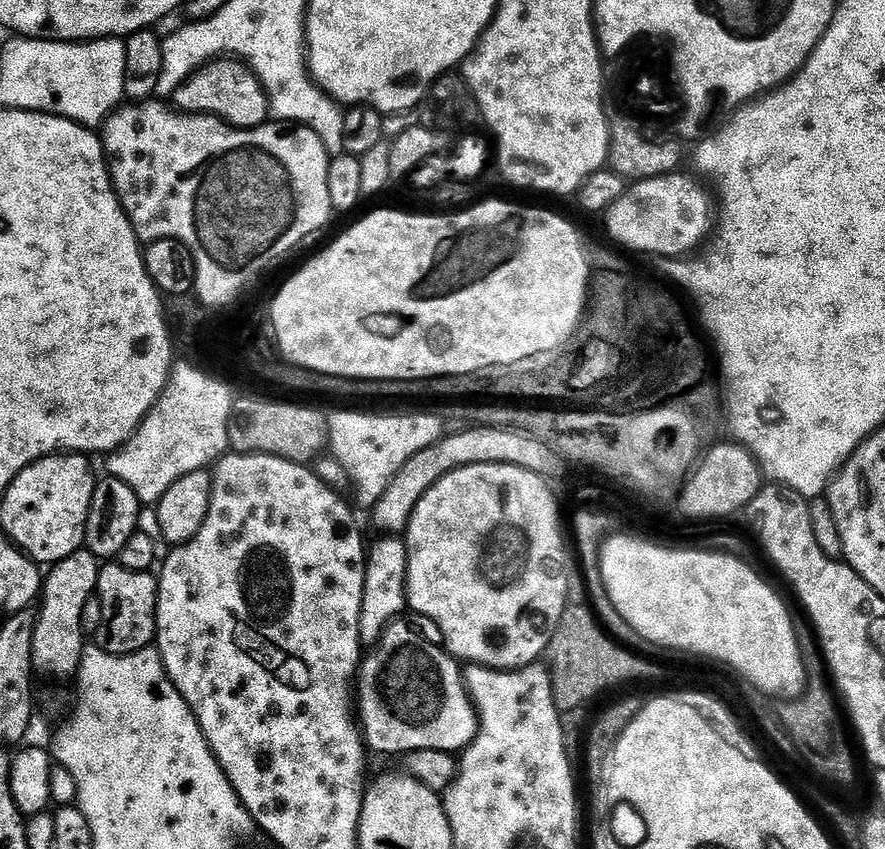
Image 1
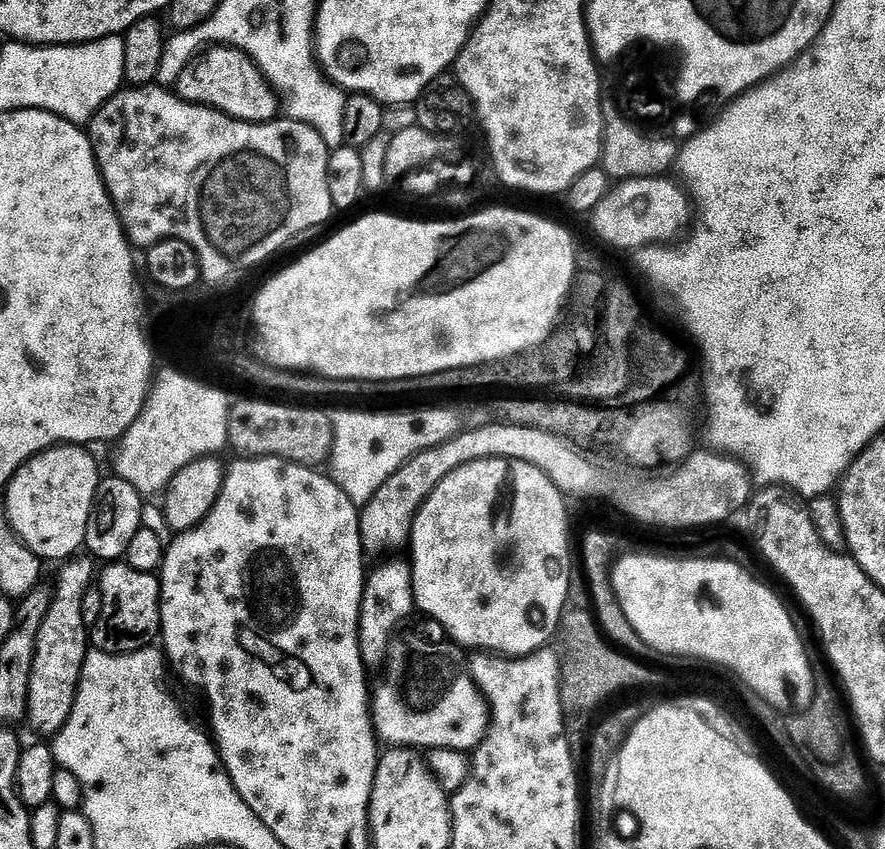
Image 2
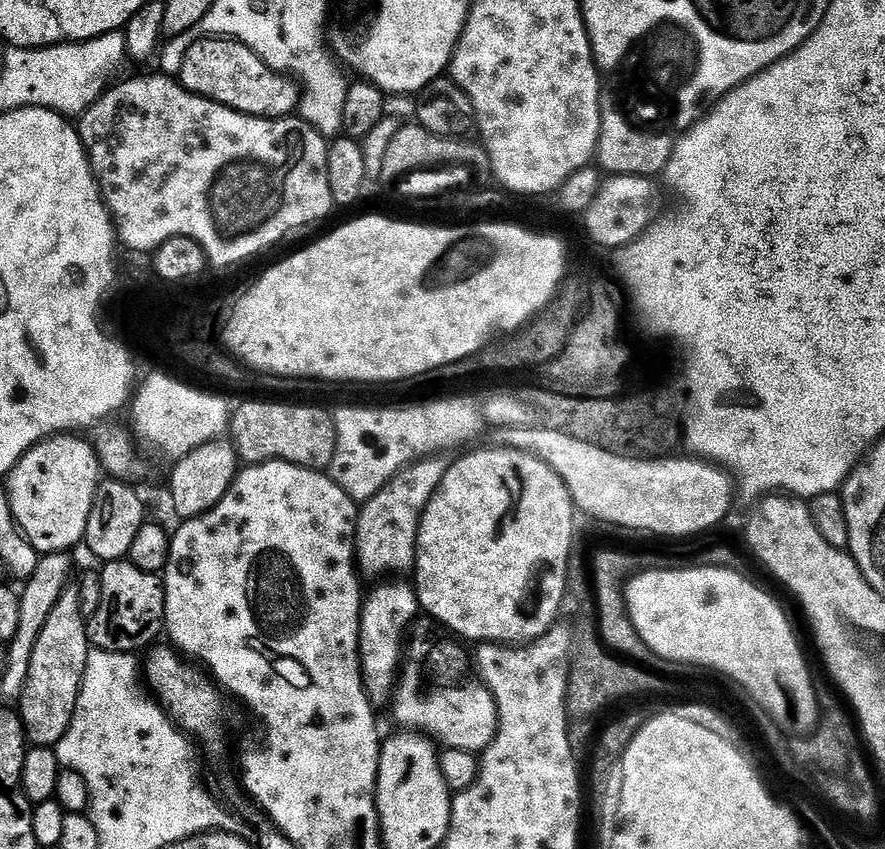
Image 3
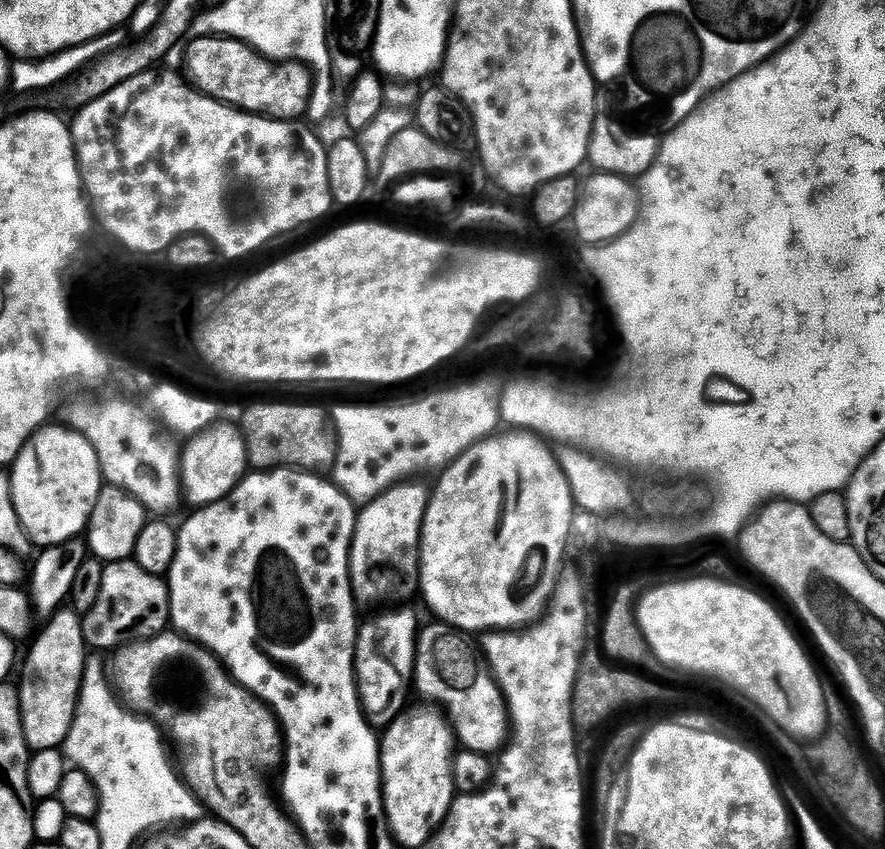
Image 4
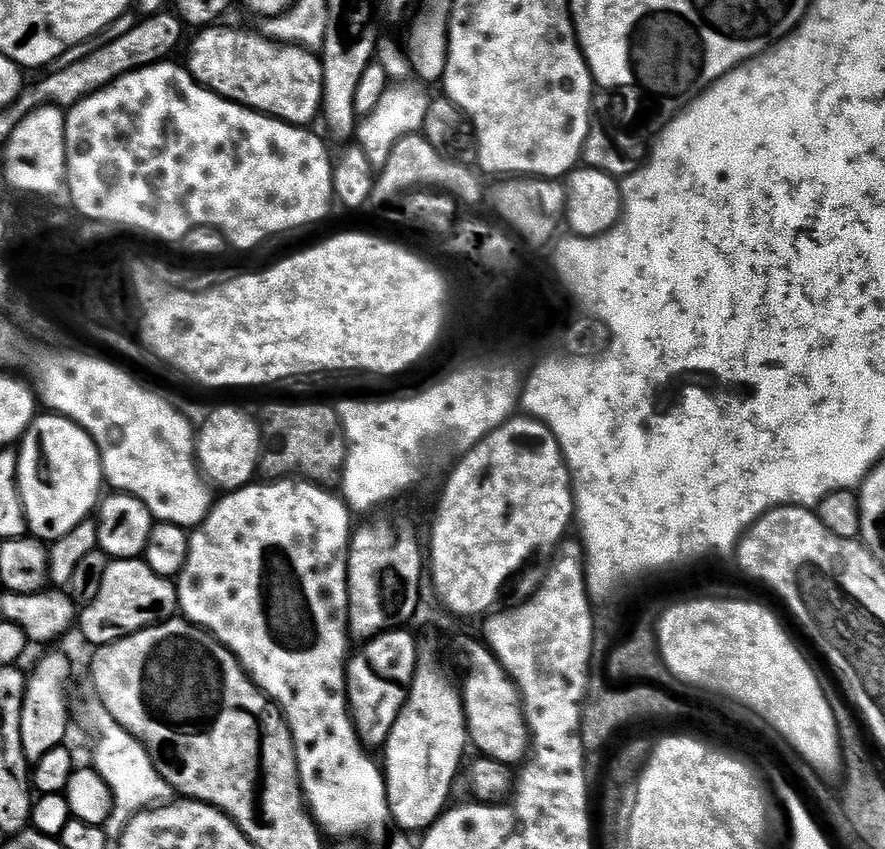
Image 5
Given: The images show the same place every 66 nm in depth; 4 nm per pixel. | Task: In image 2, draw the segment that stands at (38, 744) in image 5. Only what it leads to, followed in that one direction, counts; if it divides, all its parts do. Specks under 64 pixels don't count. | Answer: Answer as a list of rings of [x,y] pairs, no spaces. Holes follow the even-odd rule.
[[[69,559],[61,567],[65,568],[61,570],[56,588],[52,592],[52,605],[42,622],[42,630],[38,630],[26,720],[27,723],[32,723],[33,730],[40,738],[55,738],[62,726],[66,726],[80,685],[84,659],[90,651],[90,628],[82,618],[82,598],[94,582],[93,561],[80,559]]]

